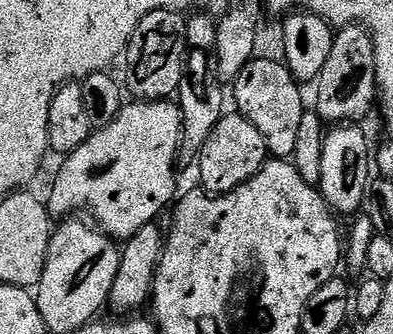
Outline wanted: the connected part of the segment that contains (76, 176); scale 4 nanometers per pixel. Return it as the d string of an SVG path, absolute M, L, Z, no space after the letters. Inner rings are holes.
M128 101L109 125L98 127L77 152L62 159L63 167L51 186L51 195L45 198L47 211L52 219L63 220L74 215L74 210L91 210L94 225L104 234L116 240L131 238L141 228L152 225L158 219L155 217L176 201L175 166L182 136L183 114L174 101Z

